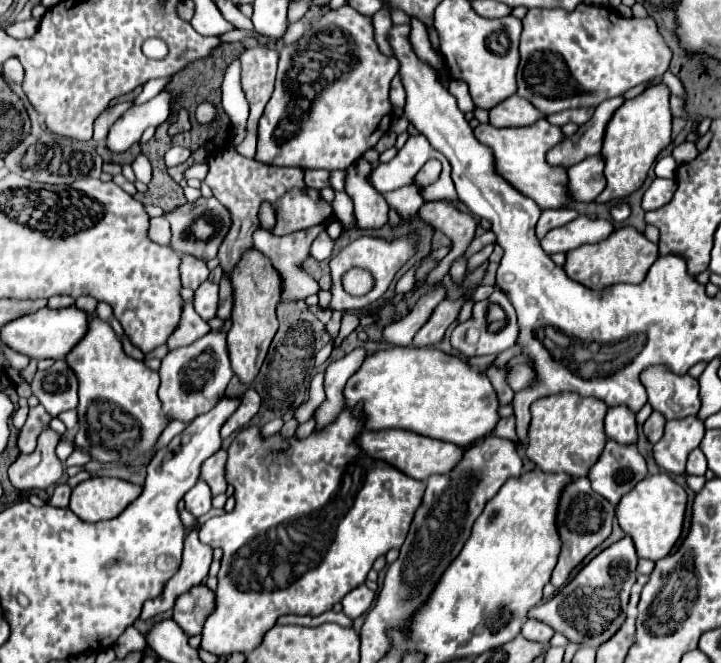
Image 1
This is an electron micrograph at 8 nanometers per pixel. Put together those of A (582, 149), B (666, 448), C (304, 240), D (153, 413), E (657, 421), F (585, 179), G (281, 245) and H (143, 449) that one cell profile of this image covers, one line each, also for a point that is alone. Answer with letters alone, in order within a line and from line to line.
A
B
C G
D H
E
F

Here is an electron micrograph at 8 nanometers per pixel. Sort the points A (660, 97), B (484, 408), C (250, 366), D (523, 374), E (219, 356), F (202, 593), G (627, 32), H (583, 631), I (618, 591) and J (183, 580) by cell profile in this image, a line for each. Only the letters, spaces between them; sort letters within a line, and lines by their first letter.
A
B
C
D
E
F
G
H I
J

